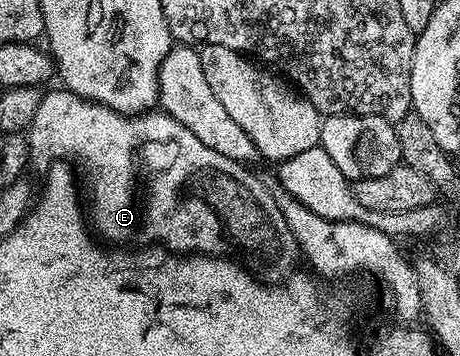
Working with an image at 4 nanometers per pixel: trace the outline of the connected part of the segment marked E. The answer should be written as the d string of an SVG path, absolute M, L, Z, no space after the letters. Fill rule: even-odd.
M57 89L52 91L51 94L49 92L43 93L40 108L28 127L29 161L33 165L35 162L40 168L39 171L42 172L49 170L51 165L59 159L69 160L77 167L80 174L80 169L82 169L82 174L86 177L87 184L90 185L88 218L96 231L97 237L103 243L115 242L118 245L115 247L118 248L146 248L151 244L161 244L171 252L210 252L215 249L213 246L218 246L221 242L227 242L230 246L243 246L254 258L263 258L266 262L278 262L279 268L282 270L288 269L297 258L300 258L298 241L292 236L292 228L288 228L288 220L284 220L284 212L280 212L277 197L273 193L270 195L269 188L243 163L228 160L228 156L220 156L220 152L212 152L212 148L200 144L200 140L196 140L196 136L192 136L192 132L188 132L188 128L184 128L184 124L177 122L171 114L165 112L117 114L112 108L102 106L98 102L87 102L85 98L73 94L70 90Z

